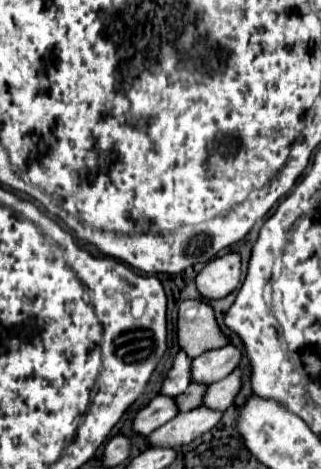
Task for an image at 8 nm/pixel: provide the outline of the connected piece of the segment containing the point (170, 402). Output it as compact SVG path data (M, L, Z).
M157 395L145 409L139 411L139 415L135 417L135 431L149 435L155 429L159 429L161 425L165 425L167 421L171 421L175 415L179 413L177 401L169 395Z

